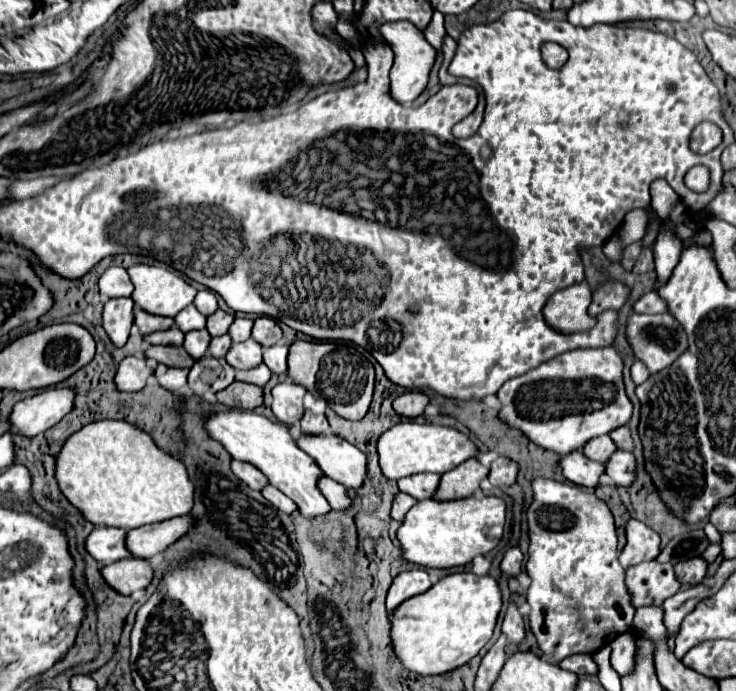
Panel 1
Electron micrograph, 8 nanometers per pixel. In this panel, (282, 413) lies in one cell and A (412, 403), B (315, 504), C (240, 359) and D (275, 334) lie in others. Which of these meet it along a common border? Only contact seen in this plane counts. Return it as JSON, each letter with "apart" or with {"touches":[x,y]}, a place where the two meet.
{"A":"apart","B":{"touches":[282,423]},"C":"apart","D":"apart"}

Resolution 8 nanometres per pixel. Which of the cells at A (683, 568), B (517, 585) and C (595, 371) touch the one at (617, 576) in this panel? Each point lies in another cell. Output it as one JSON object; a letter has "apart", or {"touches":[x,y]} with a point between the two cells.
{"A":"apart","B":{"touches":[529,578]},"C":{"touches":[580,486]}}

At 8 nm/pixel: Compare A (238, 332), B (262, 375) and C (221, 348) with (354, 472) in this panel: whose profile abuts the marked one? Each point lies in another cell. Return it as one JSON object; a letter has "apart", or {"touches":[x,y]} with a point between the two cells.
{"A":"apart","B":"apart","C":"apart"}

